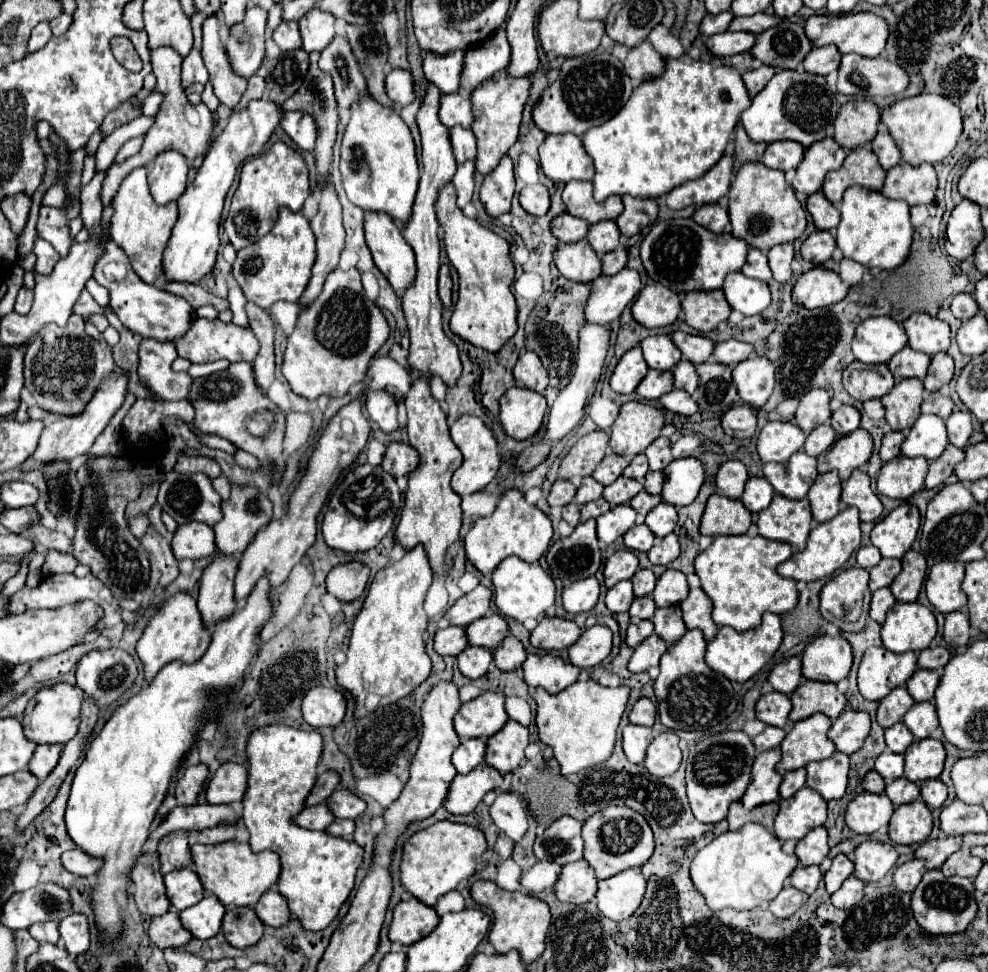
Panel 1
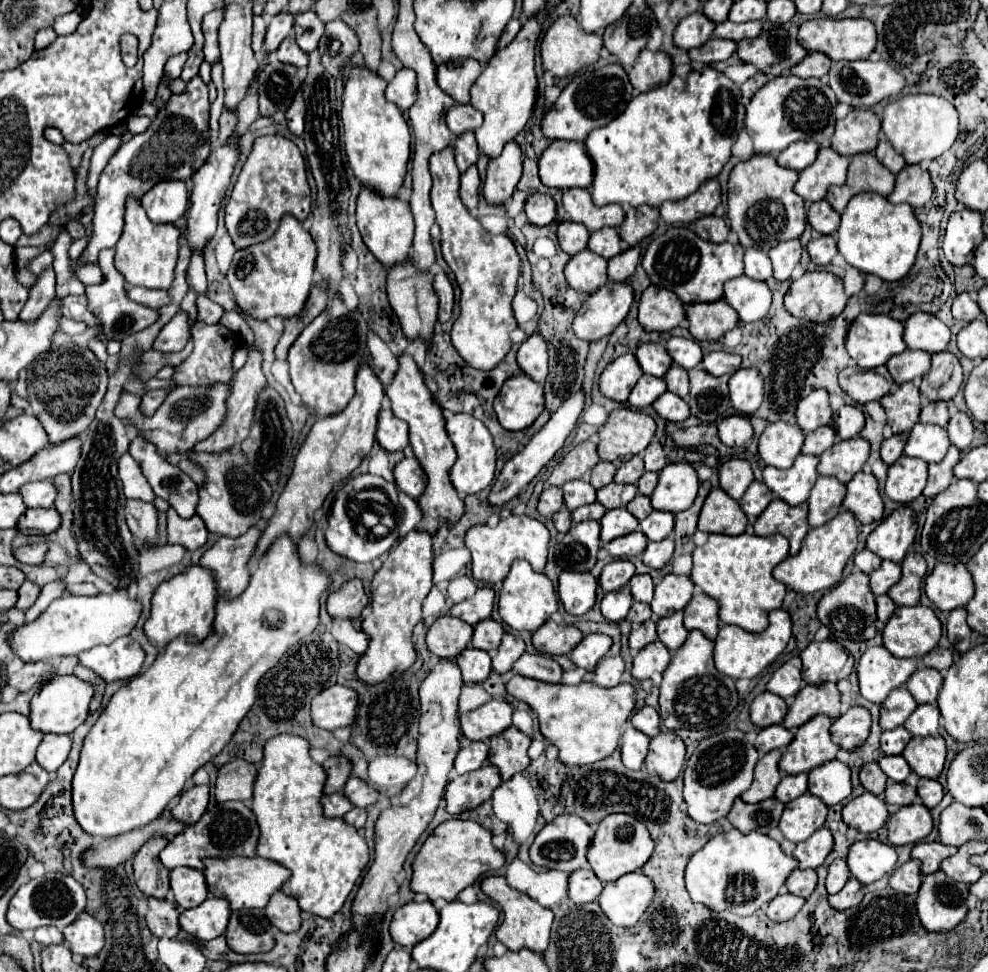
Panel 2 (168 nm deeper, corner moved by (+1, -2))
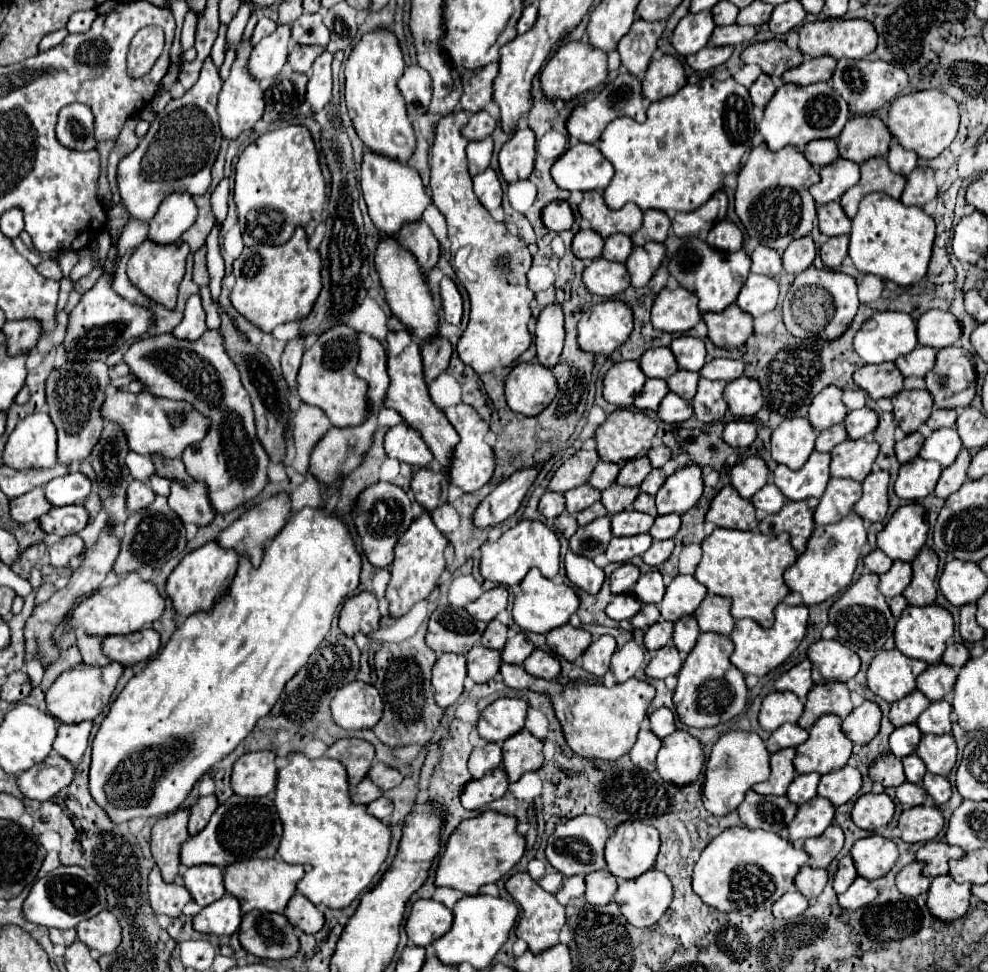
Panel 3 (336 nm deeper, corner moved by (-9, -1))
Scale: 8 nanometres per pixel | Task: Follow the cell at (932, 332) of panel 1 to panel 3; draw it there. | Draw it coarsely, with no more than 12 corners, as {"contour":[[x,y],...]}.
{"contour":[[931,309],[917,321],[921,345],[943,349],[961,337],[949,311]]}

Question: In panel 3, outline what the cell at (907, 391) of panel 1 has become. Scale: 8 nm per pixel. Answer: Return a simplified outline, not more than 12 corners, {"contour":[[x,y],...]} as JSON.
{"contour":[[927,389],[901,391],[893,415],[903,433],[915,433],[933,409]]}

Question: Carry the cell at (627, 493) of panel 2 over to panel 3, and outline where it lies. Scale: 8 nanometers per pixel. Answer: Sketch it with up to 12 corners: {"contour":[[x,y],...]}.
{"contour":[[611,485],[601,503],[609,515],[627,511],[639,487]]}

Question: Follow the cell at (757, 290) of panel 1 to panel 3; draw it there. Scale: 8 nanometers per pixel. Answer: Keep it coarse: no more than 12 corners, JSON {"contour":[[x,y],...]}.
{"contour":[[751,273],[737,305],[753,317],[775,309],[779,285]]}

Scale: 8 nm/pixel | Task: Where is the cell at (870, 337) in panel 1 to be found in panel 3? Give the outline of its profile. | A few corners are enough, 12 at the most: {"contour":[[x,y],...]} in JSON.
{"contour":[[875,313],[855,335],[865,363],[915,347],[907,313]]}

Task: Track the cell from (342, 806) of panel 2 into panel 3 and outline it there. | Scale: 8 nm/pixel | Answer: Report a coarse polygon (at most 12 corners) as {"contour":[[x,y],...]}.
{"contour":[[369,779],[349,787],[355,805],[369,805],[383,795]]}

